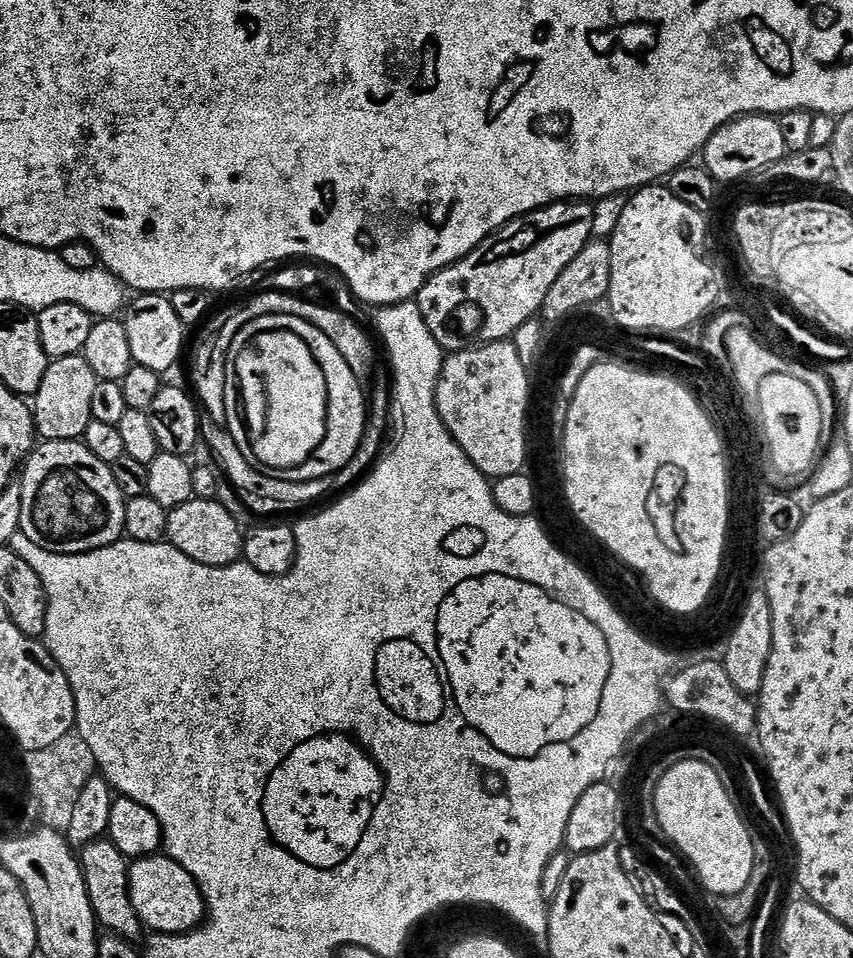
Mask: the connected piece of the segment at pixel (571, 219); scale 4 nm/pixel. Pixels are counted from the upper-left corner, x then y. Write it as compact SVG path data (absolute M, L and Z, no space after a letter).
M562 200L559 204L547 204L545 208L540 208L537 212L529 212L527 216L520 216L517 220L511 220L503 228L499 228L497 232L493 232L492 235L485 238L477 248L470 250L470 254L466 254L461 260L454 262L441 272L434 273L424 283L418 297L418 303L422 310L422 318L426 318L426 326L430 330L430 334L434 334L436 341L448 354L465 352L467 348L478 348L481 344L493 344L499 340L508 340L515 336L518 326L522 326L527 320L533 319L543 309L546 294L550 294L550 286L554 286L554 282L558 282L558 274L562 274L562 270L566 270L566 266L570 266L570 262L574 262L574 258L578 258L578 254L582 254L582 250L588 245L589 240L593 239L593 230L594 210L591 203L583 200Z

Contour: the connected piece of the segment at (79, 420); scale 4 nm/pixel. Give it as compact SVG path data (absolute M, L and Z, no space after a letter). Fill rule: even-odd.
M81 354L51 361L34 397L34 419L41 441L80 440L86 426L92 421L90 405L96 385L94 370ZM36 403L36 404L35 404Z

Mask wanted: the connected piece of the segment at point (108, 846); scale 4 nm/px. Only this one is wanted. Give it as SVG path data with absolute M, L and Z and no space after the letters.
M101 838L79 849L78 859L86 882L86 894L90 894L90 906L96 915L97 925L113 936L122 936L133 942L139 941L142 925L130 898L128 857L122 854L122 850L118 850L118 846L114 846L112 840Z

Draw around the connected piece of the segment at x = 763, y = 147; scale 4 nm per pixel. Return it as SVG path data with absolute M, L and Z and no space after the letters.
M757 114L755 116L740 116L737 120L723 124L704 143L702 164L712 179L723 185L723 183L730 183L731 180L740 180L743 176L748 178L755 173L760 173L764 168L778 163L788 154L788 147L782 138L782 126L779 119L774 116Z

